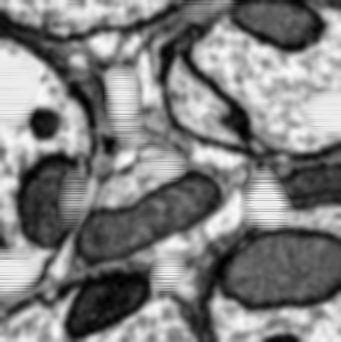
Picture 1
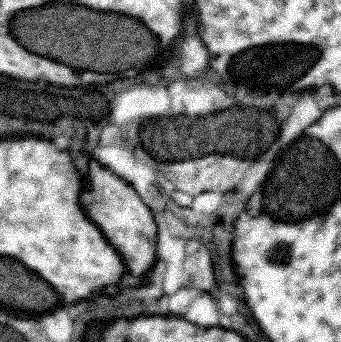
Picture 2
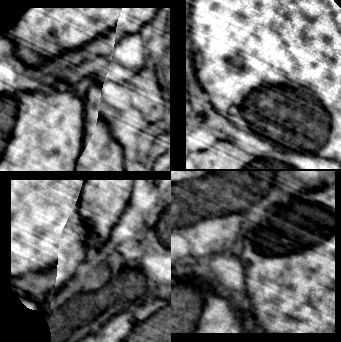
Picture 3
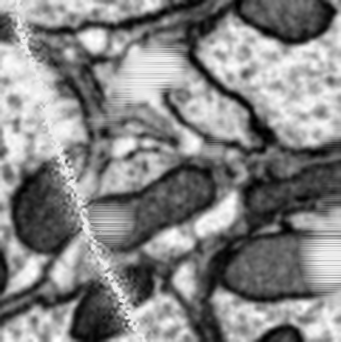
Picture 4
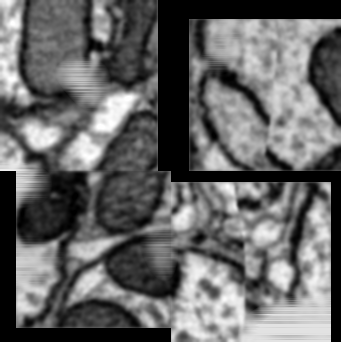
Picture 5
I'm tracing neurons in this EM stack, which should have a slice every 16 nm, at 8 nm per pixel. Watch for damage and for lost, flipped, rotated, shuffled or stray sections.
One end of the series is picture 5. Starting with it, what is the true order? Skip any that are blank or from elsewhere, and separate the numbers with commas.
5, 4, 3, 2, 1

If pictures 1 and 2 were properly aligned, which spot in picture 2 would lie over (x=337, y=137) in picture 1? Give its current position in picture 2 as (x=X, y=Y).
(x=4, y=151)

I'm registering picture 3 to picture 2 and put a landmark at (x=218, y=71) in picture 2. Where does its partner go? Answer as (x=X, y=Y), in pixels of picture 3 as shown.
(x=245, y=249)

